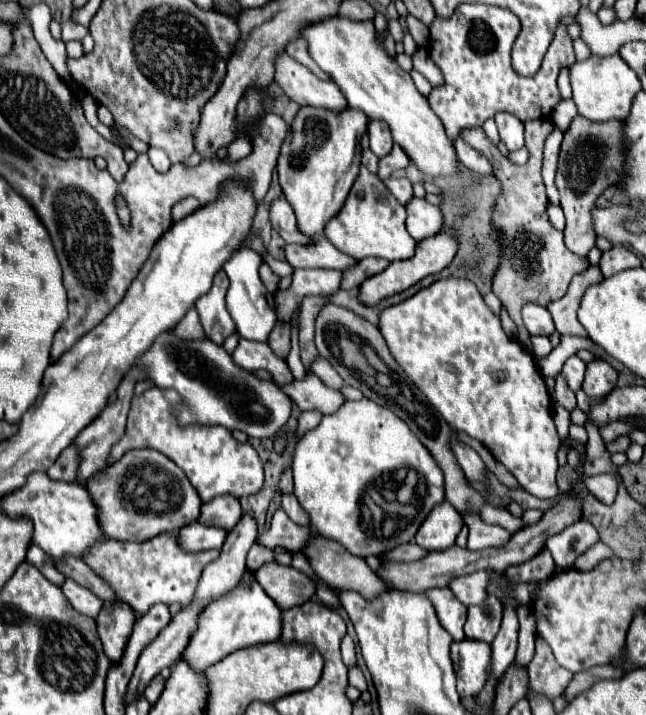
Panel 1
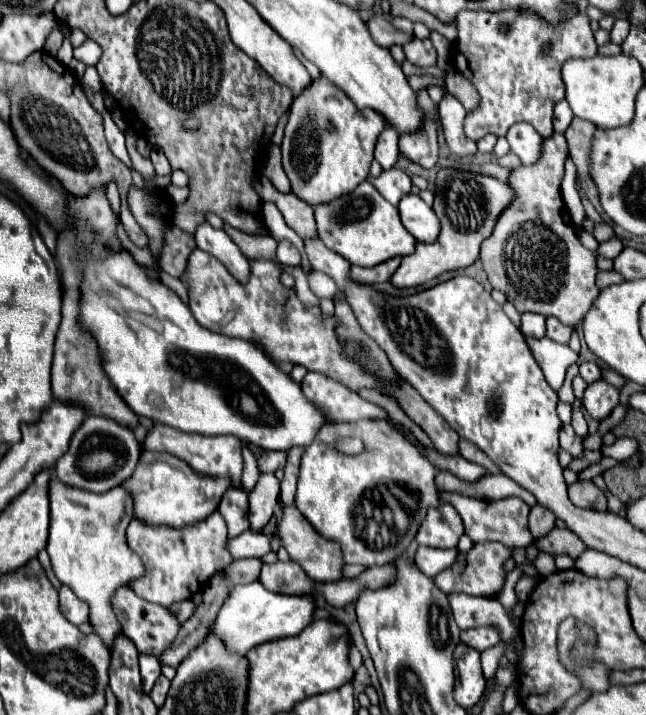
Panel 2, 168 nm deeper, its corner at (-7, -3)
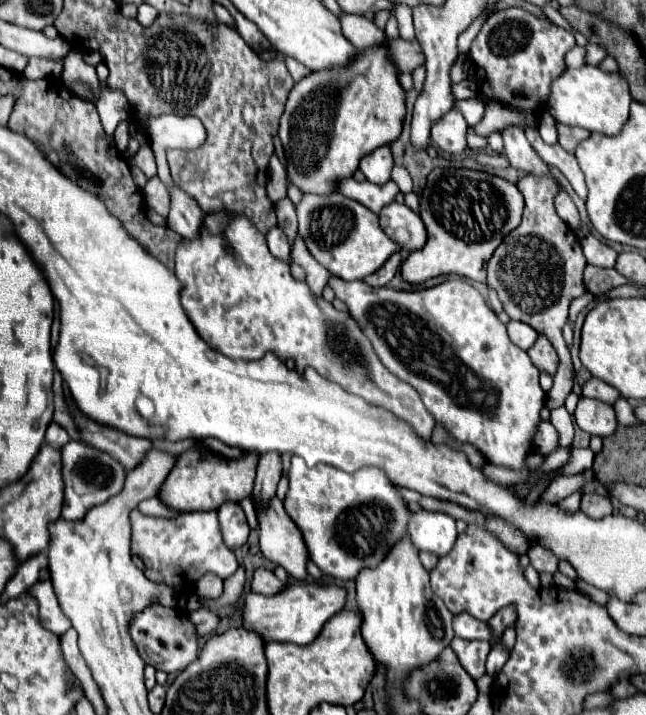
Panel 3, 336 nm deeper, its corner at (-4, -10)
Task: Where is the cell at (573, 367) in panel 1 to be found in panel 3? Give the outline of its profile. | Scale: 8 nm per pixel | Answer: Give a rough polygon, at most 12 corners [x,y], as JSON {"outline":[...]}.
{"outline":[[591,377],[583,385],[585,397],[615,403],[619,391]]}

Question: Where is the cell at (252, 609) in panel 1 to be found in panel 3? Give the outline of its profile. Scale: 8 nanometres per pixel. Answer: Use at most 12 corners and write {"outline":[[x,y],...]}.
{"outline":[[291,581],[247,593],[241,621],[269,641],[311,643],[345,589]]}

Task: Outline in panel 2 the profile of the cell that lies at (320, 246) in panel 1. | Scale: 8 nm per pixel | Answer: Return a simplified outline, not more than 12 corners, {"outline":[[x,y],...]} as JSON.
{"outline":[[280,240],[276,258],[284,266],[300,266],[300,250]]}

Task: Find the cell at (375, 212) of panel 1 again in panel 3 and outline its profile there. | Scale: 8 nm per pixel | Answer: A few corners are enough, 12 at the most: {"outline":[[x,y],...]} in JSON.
{"outline":[[345,195],[295,209],[311,255],[345,281],[393,251],[377,215]]}

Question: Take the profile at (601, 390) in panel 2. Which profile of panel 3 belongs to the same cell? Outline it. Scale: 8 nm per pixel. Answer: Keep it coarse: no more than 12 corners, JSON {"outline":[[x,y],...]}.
{"outline":[[587,397],[577,403],[583,431],[609,437],[617,427],[613,405]]}

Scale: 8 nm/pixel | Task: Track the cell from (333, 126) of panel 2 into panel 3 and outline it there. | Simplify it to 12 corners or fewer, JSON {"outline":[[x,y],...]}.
{"outline":[[383,45],[295,83],[287,177],[331,195],[393,143],[405,91]]}

